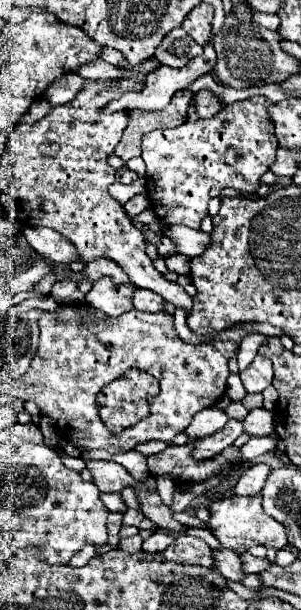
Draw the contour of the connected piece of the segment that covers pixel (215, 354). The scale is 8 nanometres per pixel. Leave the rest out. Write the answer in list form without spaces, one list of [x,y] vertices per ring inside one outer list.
[[[88,304],[60,306],[56,324],[40,320],[40,344],[30,370],[24,380],[18,380],[16,396],[34,400],[42,414],[52,416],[58,424],[56,430],[80,448],[102,448],[110,454],[120,454],[122,442],[110,434],[96,414],[96,396],[112,380],[120,378],[126,370],[152,370],[160,382],[156,406],[156,436],[152,440],[166,440],[184,432],[194,414],[214,406],[226,392],[228,360],[238,352],[232,340],[220,344],[188,344],[174,328],[172,314],[168,312],[138,312],[130,310],[122,316],[110,318]]]

